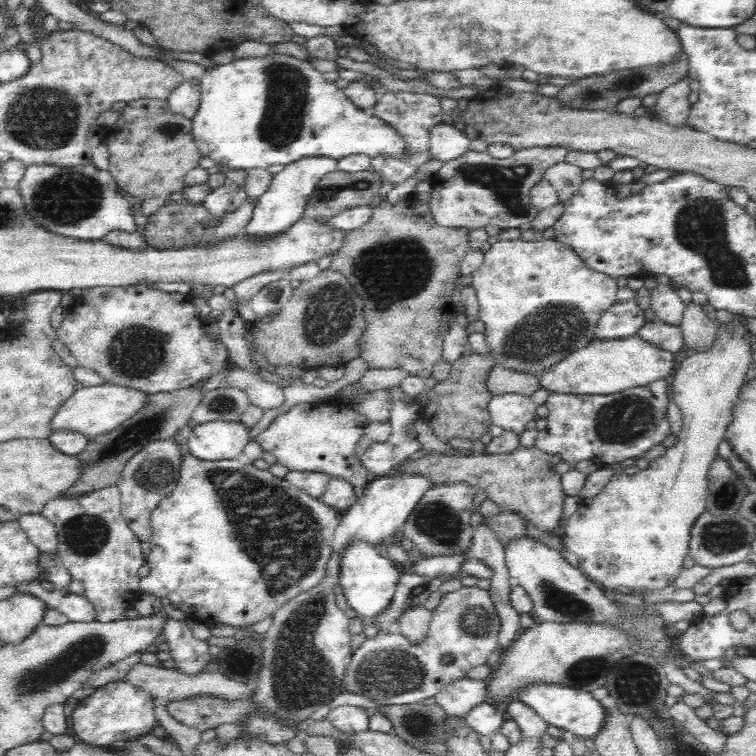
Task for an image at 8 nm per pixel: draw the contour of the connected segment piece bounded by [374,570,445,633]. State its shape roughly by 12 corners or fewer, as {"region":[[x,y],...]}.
{"region":[[402,572],[388,608],[374,618],[396,631],[404,609],[425,603],[444,578]]}

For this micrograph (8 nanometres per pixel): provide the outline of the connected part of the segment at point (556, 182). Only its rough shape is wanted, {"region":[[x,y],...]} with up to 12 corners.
{"region":[[566,161],[550,166],[544,176],[559,202],[578,192],[582,169]]}

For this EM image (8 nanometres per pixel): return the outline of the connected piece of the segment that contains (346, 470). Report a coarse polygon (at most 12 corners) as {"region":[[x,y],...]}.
{"region":[[298,404],[256,437],[278,464],[354,485],[371,422],[346,404]]}

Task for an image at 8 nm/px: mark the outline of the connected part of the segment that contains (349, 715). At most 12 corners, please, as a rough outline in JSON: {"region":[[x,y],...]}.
{"region":[[342,705],[326,718],[342,735],[369,732],[364,707]]}

